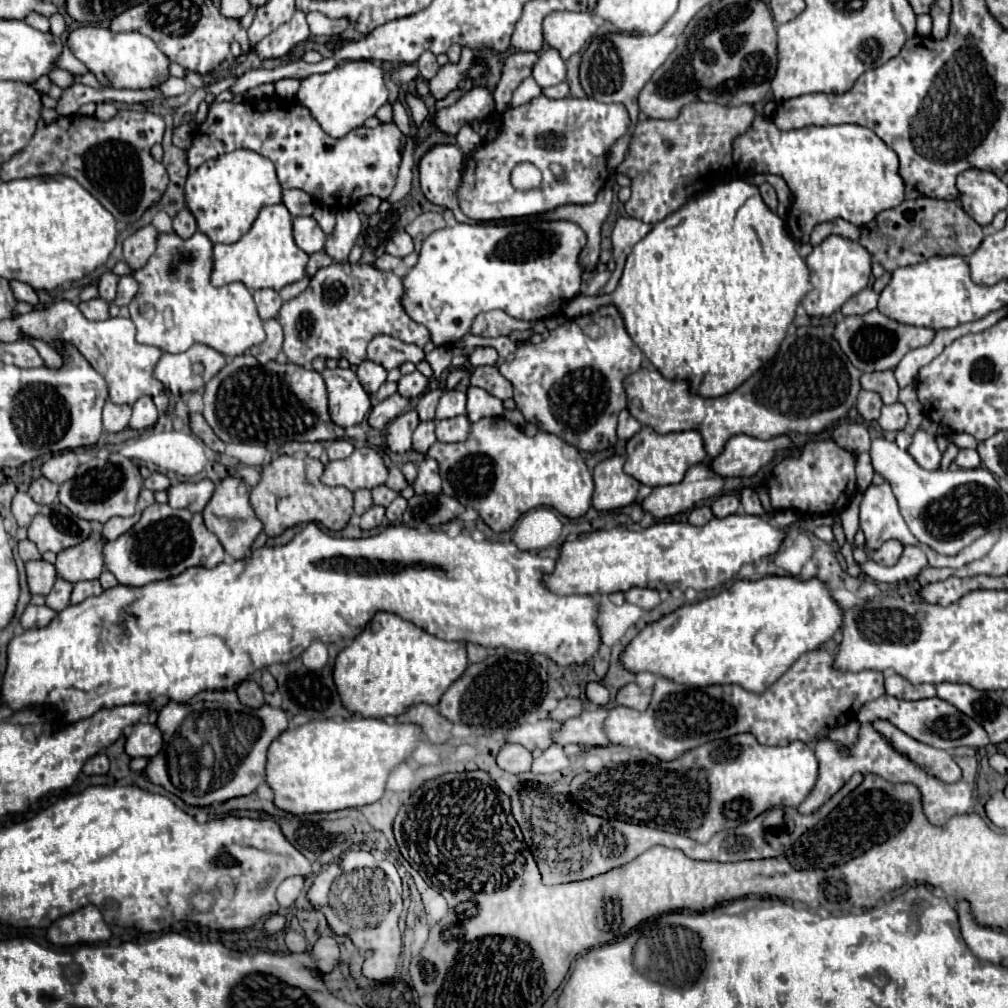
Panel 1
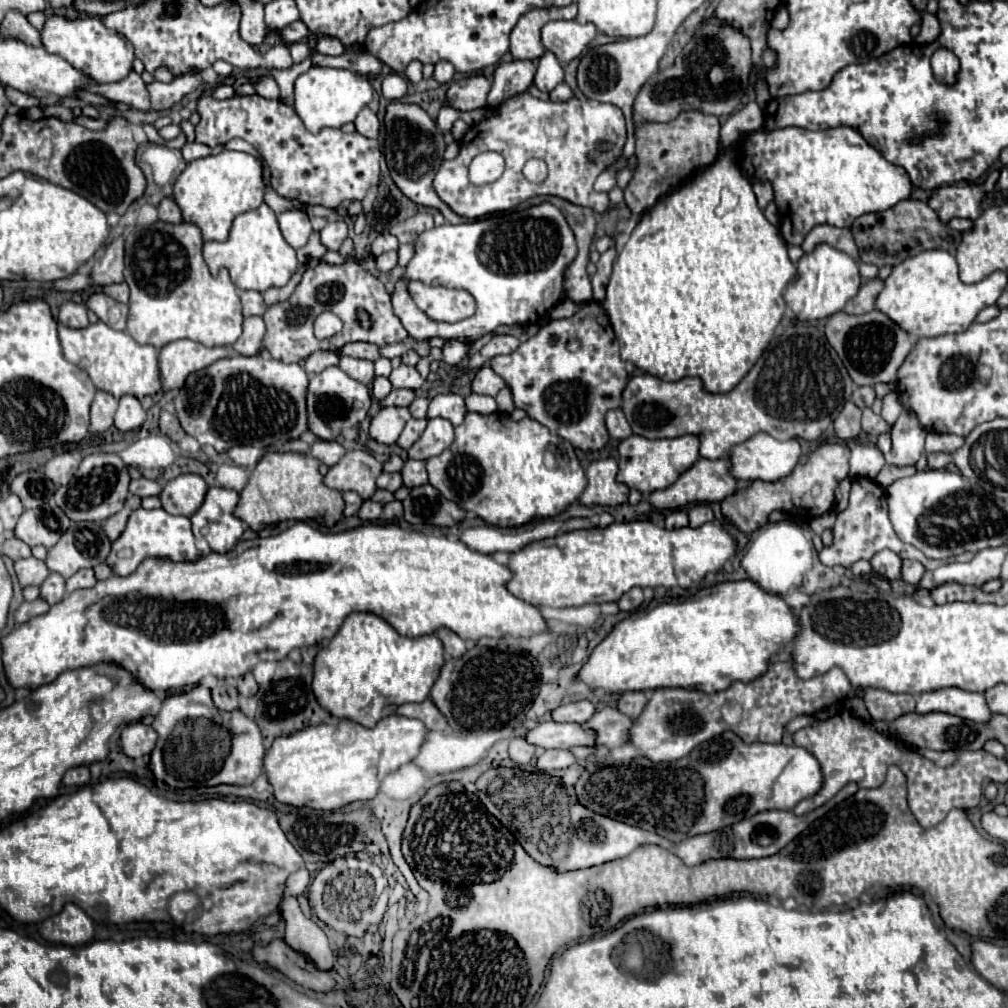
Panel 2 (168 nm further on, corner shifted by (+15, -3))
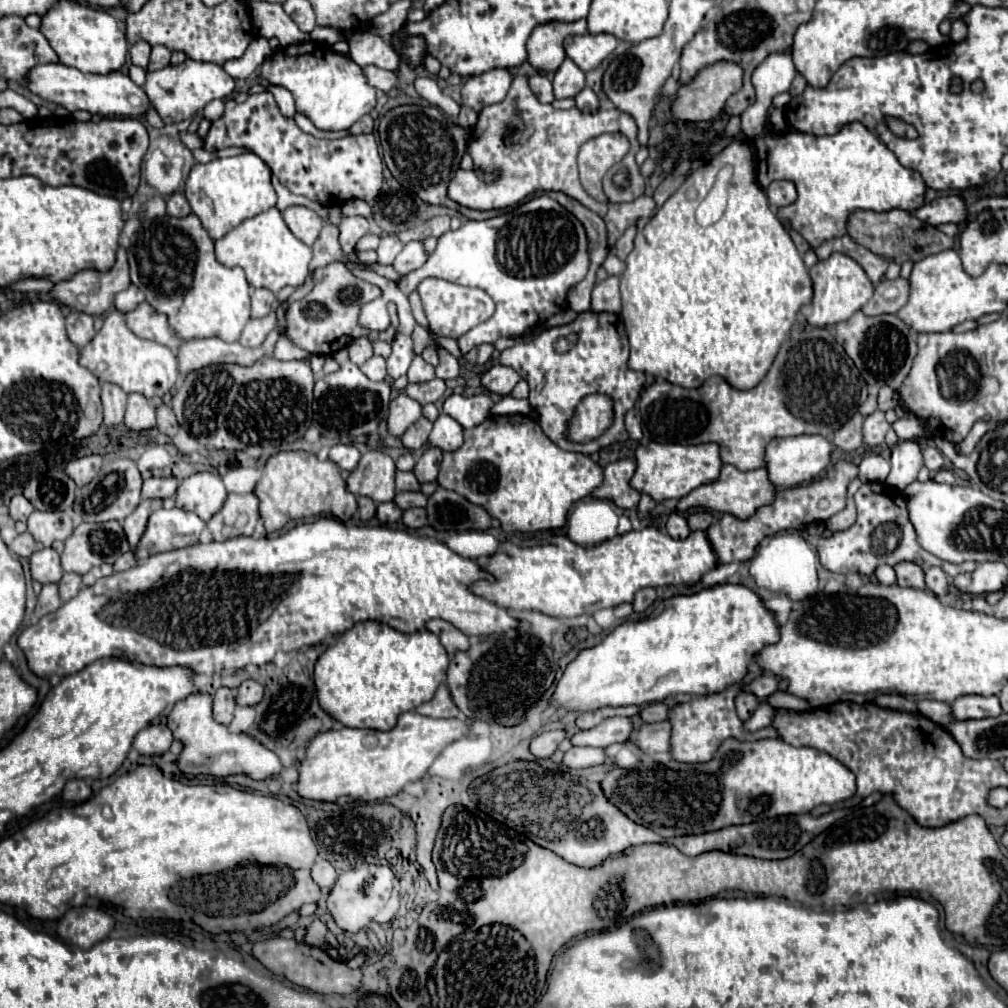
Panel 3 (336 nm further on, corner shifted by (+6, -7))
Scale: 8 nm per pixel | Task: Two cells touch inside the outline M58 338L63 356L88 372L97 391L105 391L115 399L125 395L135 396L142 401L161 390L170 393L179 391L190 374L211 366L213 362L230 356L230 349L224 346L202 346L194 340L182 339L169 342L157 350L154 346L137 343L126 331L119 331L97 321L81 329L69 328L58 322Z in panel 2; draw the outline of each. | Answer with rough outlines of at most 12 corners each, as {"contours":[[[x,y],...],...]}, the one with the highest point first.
{"contours":[[[100,321],[57,326],[63,356],[97,391],[162,390],[156,347]],[[194,340],[158,350],[162,390],[179,391],[190,374],[230,356]]]}

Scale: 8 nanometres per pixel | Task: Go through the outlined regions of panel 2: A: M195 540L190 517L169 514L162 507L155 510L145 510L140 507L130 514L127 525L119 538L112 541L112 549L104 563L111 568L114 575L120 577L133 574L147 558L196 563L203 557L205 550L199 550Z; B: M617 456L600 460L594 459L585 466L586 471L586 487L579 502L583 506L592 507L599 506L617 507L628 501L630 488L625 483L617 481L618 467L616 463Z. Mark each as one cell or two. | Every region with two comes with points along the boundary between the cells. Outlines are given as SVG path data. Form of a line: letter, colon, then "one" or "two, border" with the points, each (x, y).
A: one
B: one

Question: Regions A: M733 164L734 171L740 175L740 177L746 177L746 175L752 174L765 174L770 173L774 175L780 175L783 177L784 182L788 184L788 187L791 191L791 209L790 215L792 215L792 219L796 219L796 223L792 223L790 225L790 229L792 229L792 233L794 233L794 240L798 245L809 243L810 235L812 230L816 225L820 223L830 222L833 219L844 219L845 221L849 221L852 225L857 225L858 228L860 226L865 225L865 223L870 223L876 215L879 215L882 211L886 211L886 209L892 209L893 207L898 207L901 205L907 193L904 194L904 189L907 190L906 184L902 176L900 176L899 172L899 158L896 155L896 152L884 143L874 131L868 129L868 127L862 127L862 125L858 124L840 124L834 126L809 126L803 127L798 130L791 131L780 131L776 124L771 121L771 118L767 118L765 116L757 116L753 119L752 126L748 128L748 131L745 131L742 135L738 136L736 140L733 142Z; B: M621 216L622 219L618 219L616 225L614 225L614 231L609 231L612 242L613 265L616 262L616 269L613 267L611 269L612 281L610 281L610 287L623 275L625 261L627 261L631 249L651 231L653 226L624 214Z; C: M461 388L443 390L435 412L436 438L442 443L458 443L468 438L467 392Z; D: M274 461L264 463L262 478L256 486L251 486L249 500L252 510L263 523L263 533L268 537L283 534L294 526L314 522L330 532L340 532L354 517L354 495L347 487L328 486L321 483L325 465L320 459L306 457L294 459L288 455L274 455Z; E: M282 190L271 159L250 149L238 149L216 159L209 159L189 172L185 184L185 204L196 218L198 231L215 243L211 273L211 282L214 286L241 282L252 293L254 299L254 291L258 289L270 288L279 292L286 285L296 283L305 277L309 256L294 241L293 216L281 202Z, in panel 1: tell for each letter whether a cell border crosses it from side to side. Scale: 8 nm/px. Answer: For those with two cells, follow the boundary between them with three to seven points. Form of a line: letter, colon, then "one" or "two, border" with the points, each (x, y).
A: one
B: one
C: two, border (466, 416), (457, 414), (436, 421)
D: one
E: two, border (281, 202), (264, 206), (251, 223), (250, 228), (233, 242), (217, 242), (215, 244)

